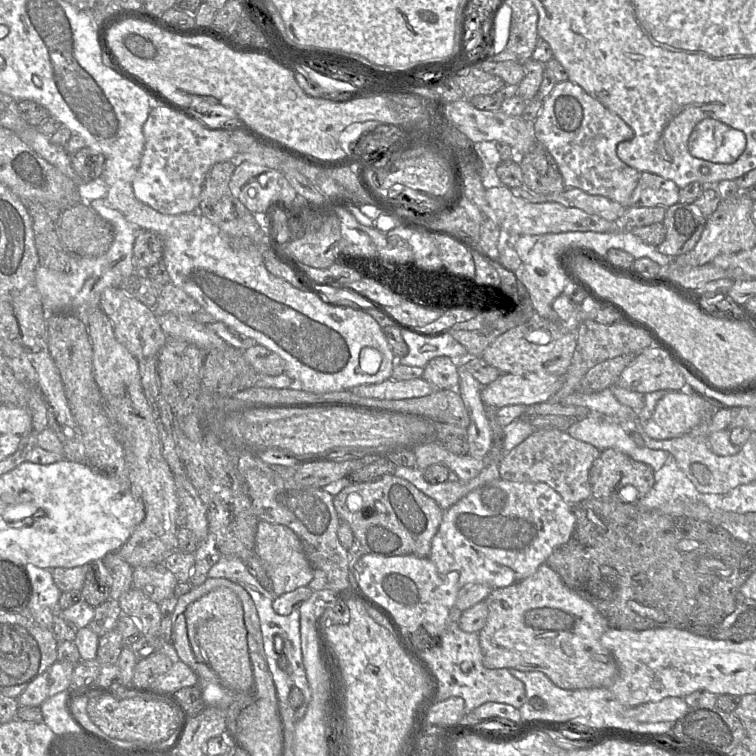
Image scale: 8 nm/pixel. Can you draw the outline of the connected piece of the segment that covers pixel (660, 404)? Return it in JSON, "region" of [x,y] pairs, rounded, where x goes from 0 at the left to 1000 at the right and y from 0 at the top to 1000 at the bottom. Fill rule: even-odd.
{"region":[[[886,517],[869,532],[852,570],[868,582],[902,577],[927,560],[940,538],[926,521]]]}

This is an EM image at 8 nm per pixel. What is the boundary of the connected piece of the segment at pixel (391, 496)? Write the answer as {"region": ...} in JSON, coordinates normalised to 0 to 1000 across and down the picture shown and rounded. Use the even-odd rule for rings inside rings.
{"region":[[[519,627],[483,639],[464,639],[442,656],[442,671],[450,685],[462,693],[470,713],[480,724],[483,733],[508,737],[545,734],[553,738],[567,738],[570,720],[586,687],[587,677],[577,663],[544,638]]]}

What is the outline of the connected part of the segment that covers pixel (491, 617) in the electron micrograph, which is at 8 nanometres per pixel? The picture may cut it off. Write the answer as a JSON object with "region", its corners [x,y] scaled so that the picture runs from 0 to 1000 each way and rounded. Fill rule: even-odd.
{"region":[[[717,746],[694,767],[668,778],[651,779],[640,795],[646,800],[646,816],[632,839],[643,884],[714,888],[734,906],[750,913],[807,911],[817,893],[817,880],[811,865],[795,852],[795,841],[807,831],[803,819],[783,798],[751,778],[724,746]]]}

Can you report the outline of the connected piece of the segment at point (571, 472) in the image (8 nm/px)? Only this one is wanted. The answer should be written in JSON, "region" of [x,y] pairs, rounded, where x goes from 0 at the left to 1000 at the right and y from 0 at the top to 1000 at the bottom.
{"region":[[[709,567],[692,585],[664,602],[661,631],[680,638],[718,638],[738,651],[751,667],[783,657],[779,624],[794,602],[784,589],[755,578],[739,567]]]}

